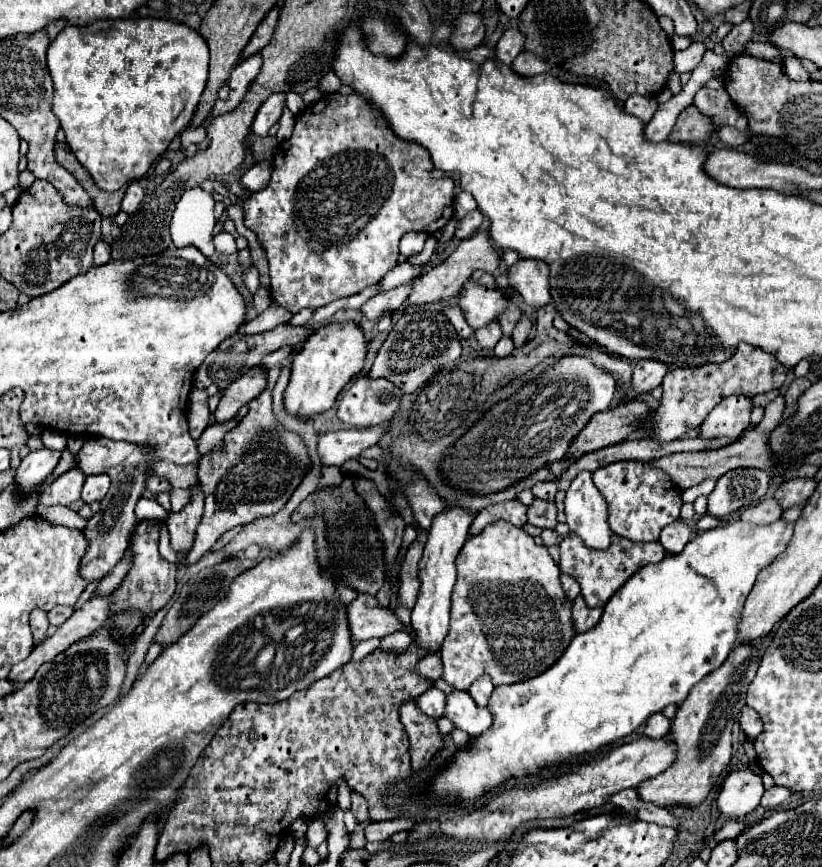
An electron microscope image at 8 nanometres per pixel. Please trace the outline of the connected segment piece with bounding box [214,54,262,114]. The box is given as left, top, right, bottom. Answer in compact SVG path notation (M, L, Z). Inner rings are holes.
M252 54L250 58L236 64L236 68L234 68L230 80L228 80L230 96L228 96L226 102L222 102L222 108L214 108L214 114L224 114L224 112L230 112L230 110L234 110L238 106L238 102L242 100L246 88L250 86L250 82L260 72L260 66L262 66L260 54Z

